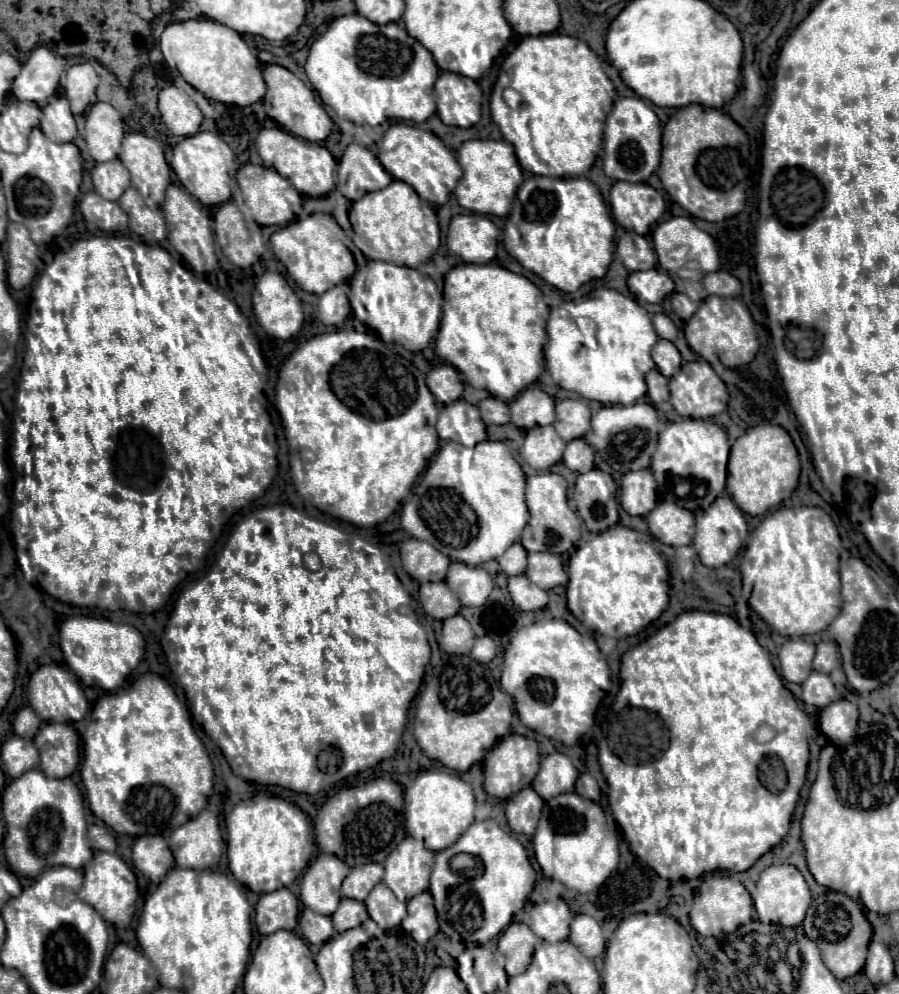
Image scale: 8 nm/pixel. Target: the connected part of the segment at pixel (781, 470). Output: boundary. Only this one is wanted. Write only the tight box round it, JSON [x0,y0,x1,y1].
[725,424,801,516]

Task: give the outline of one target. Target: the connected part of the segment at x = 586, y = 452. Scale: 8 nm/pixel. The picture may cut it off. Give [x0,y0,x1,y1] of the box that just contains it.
[563,438,595,474]

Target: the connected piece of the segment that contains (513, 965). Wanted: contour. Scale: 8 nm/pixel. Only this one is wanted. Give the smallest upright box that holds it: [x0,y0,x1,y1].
[497,922,537,976]

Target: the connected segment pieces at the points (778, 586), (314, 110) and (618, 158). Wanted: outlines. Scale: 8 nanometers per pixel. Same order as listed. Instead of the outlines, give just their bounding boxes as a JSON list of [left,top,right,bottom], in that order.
[[740,507,841,636],[263,64,333,142],[603,96,661,182]]

